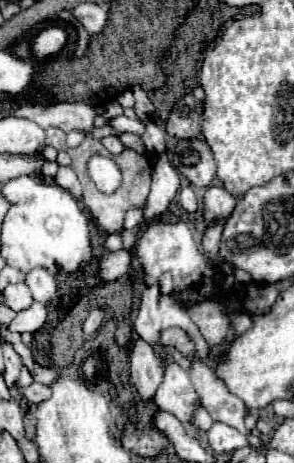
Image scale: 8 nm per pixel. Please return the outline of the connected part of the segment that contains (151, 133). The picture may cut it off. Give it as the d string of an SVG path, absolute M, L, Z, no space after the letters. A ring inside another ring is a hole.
M145 121L145 123L147 123L147 131L145 131L145 135L141 139L145 143L145 149L151 155L157 155L157 153L161 153L165 149L165 135L153 121Z

